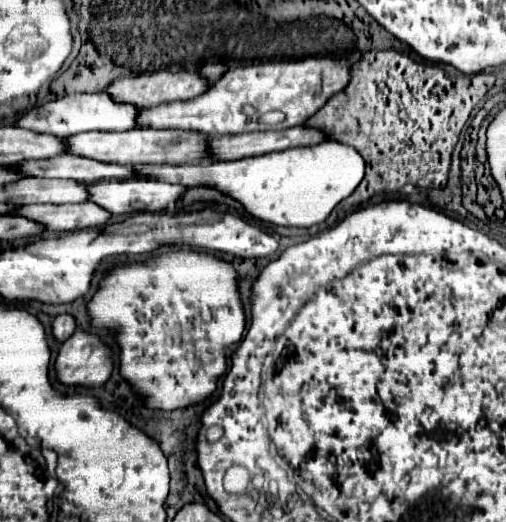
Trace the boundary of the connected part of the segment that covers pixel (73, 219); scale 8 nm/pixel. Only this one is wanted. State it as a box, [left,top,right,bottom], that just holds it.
[16,203,112,231]

